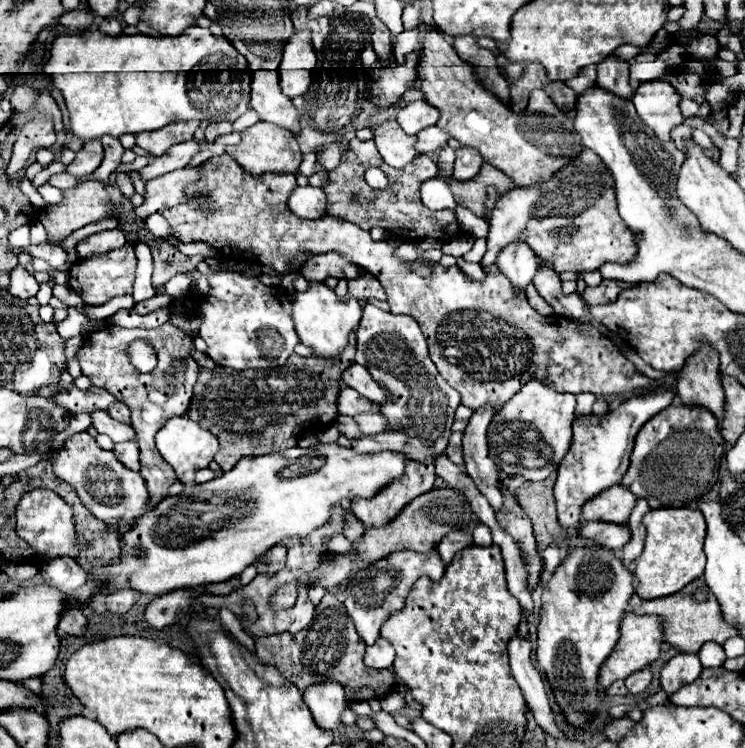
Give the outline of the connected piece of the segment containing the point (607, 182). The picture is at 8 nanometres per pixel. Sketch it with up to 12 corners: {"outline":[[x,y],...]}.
{"outline":[[584,149],[500,195],[492,265],[514,239],[556,273],[630,263],[612,173]]}

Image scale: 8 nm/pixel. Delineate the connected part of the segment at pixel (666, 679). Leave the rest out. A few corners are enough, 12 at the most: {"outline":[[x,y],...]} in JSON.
{"outline":[[680,653],[660,671],[666,693],[696,681],[702,673],[698,655]]}

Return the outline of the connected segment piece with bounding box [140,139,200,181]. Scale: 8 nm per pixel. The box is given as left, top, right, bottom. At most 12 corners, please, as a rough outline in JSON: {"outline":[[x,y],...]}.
{"outline":[[194,139],[174,145],[140,169],[142,181],[186,167],[198,153]]}

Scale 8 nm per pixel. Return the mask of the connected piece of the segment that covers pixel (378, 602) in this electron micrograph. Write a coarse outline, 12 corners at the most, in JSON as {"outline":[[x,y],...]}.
{"outline":[[396,551],[360,571],[344,601],[366,645],[404,607],[418,577],[440,579],[444,561]]}

